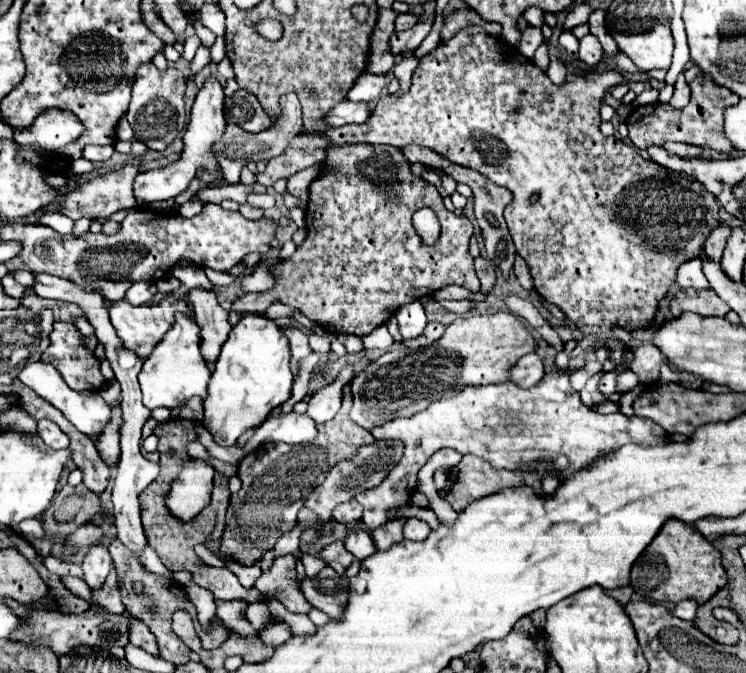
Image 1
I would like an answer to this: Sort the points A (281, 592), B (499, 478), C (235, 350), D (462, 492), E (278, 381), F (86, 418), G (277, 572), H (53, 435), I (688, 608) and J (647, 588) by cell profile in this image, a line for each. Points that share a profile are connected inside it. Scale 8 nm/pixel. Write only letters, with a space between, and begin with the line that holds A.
A G
B D
C E
F
H
I
J

